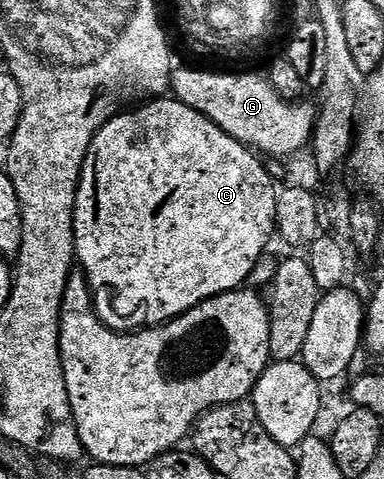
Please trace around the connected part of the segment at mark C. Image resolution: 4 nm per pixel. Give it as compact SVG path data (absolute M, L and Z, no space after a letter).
M167 99L148 100L102 125L95 132L95 138L92 139L87 152L90 167L83 168L79 176L75 196L75 260L91 286L91 299L96 315L107 328L115 330L116 333L129 333L152 325L161 325L164 321L171 321L185 311L197 307L202 301L240 288L246 282L243 280L254 271L259 256L266 251L267 244L276 232L276 190L271 189L271 177L262 165L264 162L237 139L225 135L225 131L205 119L205 115L193 111L193 107L174 99L163 100Z

